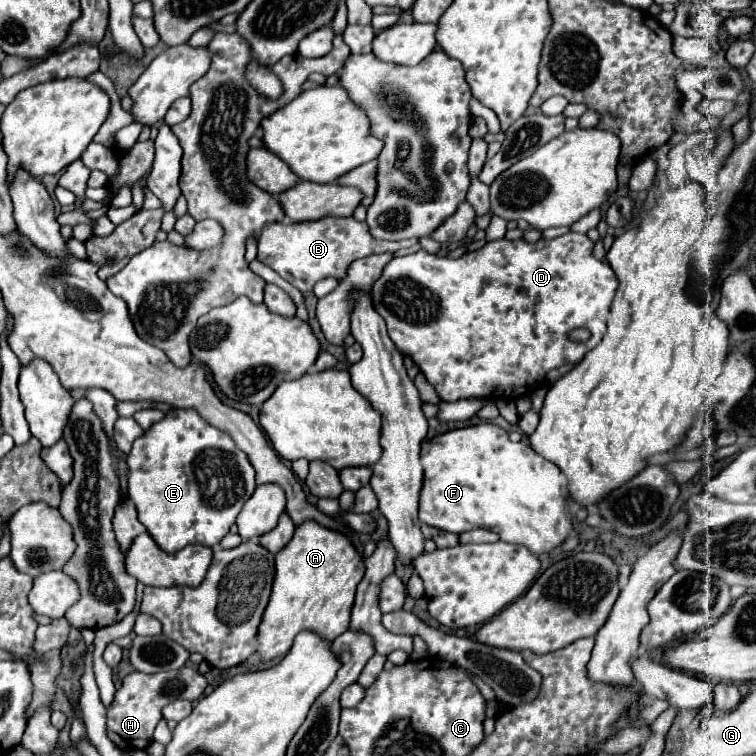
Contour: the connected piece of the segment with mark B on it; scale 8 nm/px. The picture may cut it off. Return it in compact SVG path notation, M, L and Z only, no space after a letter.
M319 218L319 220L307 220L307 222L271 222L263 228L263 232L257 236L257 260L265 266L273 268L281 278L291 282L297 290L311 292L313 286L321 278L343 278L347 274L347 268L357 258L365 258L379 252L397 252L399 248L409 248L417 244L415 238L411 240L399 240L399 242L387 242L377 240L367 230L365 222L357 222L351 218Z

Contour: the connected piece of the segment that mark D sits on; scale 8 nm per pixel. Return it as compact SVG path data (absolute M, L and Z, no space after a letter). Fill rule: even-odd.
M567 232L553 240L541 238L535 244L523 238L501 238L457 260L419 250L393 258L385 266L371 290L371 300L375 310L385 318L395 346L413 358L441 400L519 398L539 386L549 370L579 362L605 334L609 306L617 290L617 276L609 264L593 258L593 246L585 234ZM575 328L587 328L591 338L585 344L571 342L567 334Z

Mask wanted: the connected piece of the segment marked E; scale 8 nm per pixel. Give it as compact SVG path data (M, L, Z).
M169 410L167 416L153 424L141 438L133 442L127 456L129 464L129 498L133 500L141 524L163 552L177 552L187 544L217 546L235 524L243 504L255 490L255 470L247 456L221 430L205 422L195 410Z

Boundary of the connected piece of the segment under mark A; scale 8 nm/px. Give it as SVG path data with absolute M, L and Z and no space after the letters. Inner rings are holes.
M313 520L301 524L291 542L277 554L273 592L259 624L257 654L269 662L283 658L299 632L311 630L323 640L333 642L349 628L355 588L365 574L365 564L351 540Z

